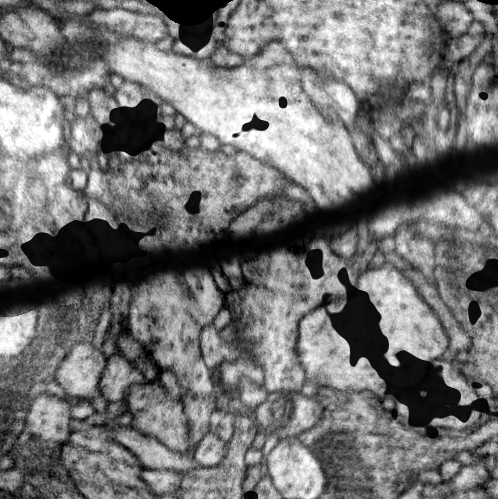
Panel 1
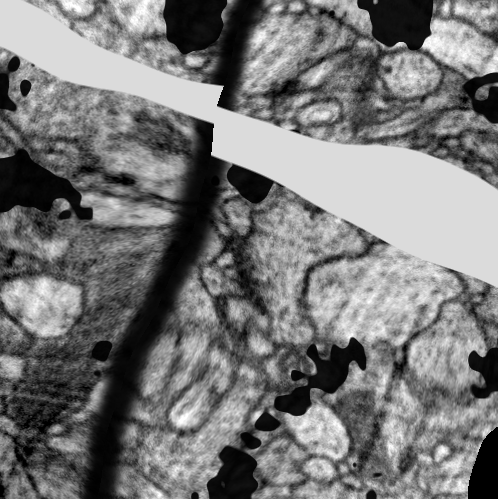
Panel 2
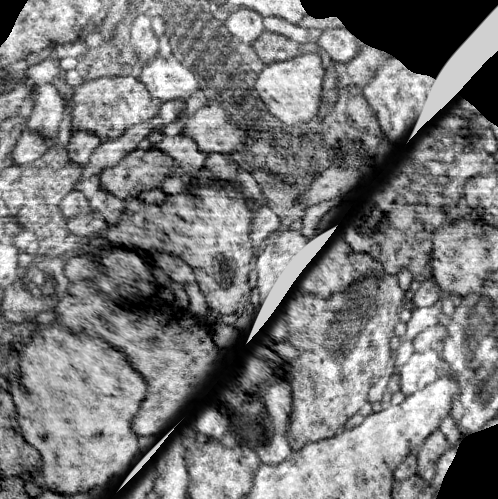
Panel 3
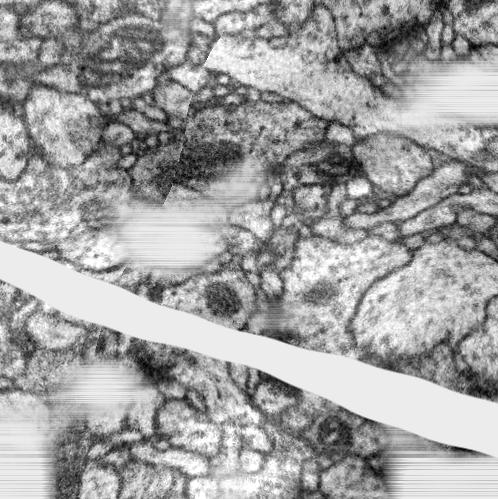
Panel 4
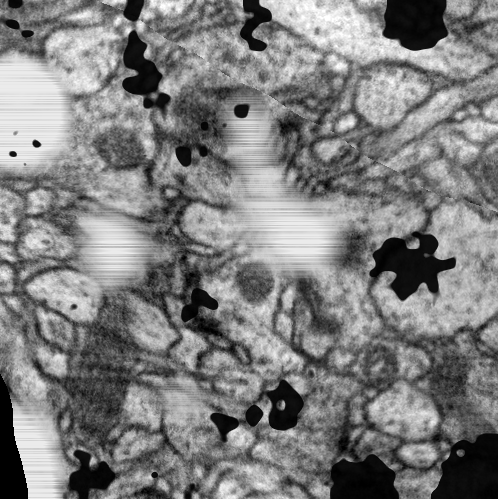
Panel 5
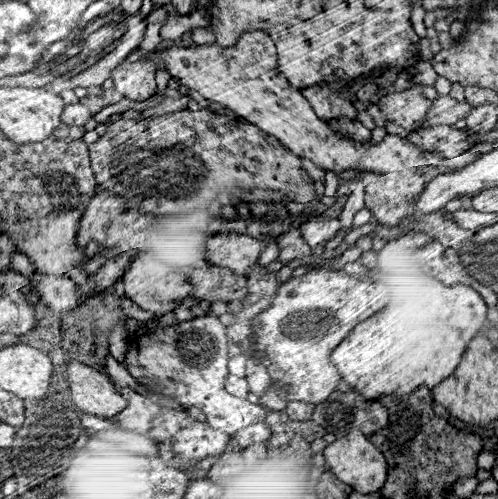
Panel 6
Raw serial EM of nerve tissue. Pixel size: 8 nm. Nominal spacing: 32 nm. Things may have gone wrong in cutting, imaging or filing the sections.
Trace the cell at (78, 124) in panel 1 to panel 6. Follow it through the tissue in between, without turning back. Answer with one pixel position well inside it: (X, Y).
(76, 115)

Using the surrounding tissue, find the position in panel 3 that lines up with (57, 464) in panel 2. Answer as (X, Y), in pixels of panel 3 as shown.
(122, 10)

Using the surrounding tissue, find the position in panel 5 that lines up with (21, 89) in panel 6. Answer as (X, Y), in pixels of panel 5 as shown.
(77, 30)

